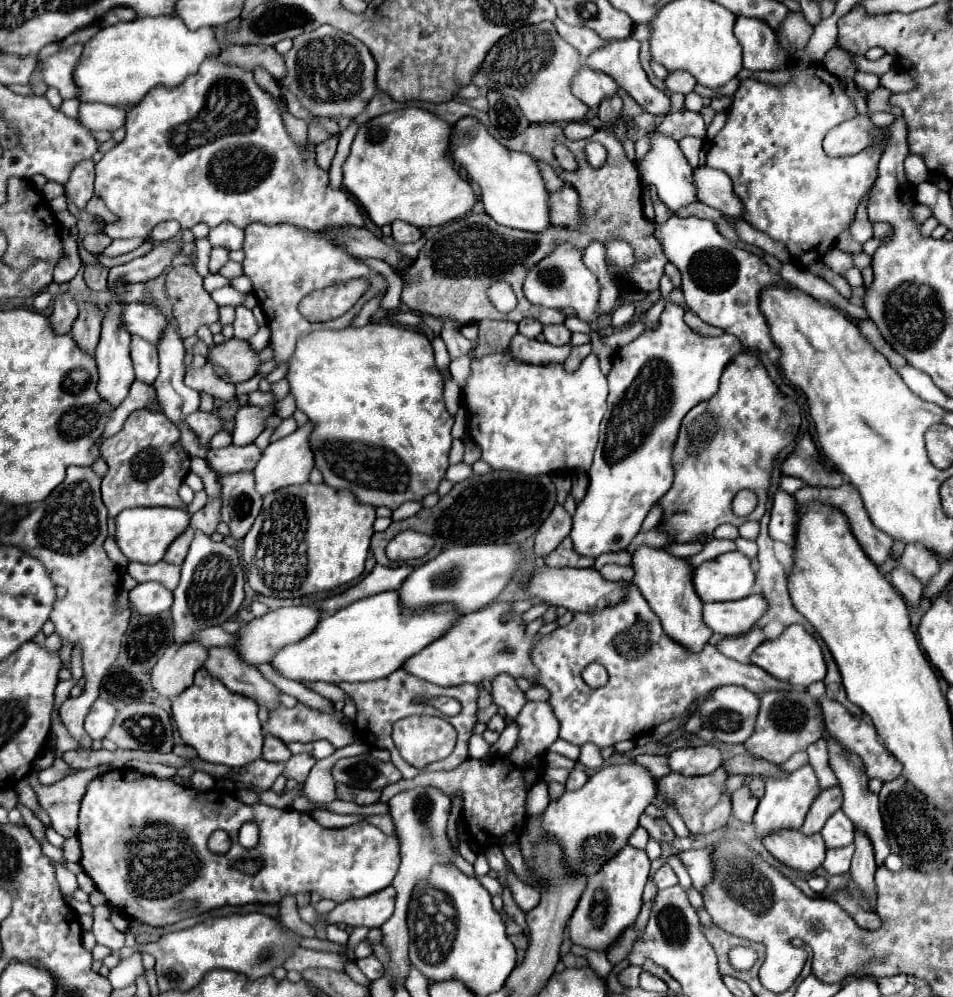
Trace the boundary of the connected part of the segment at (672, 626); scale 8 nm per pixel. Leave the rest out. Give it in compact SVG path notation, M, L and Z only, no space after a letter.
M641 546L633 554L633 568L635 568L633 584L637 584L637 588L649 602L651 610L659 616L665 634L683 648L687 648L689 652L701 652L701 646L709 642L713 632L703 624L701 618L703 602L695 594L691 582L693 568L683 558L675 558L661 548L649 548L649 546Z

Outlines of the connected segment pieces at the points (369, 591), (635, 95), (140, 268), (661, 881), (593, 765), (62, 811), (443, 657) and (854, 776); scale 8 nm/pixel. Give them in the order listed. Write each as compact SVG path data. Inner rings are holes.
M375 566L373 572L363 578L359 584L347 588L345 592L337 594L337 596L329 596L321 602L317 602L317 608L325 614L333 614L361 598L379 594L379 592L389 592L389 590L397 590L401 586L401 582L411 574L411 566L397 566L397 568L387 568L387 566Z
M633 38L613 40L613 42L609 42L607 48L593 52L593 54L585 60L585 64L591 66L591 68L595 68L595 70L599 70L599 72L609 74L609 76L611 76L623 90L627 90L627 94L629 94L637 104L641 104L647 112L651 112L651 114L669 114L669 110L671 110L671 100L669 100L669 96L667 96L663 90L655 88L655 86L649 82L645 70L643 70L643 66L641 66L641 62L639 62L639 42L637 42L637 40L633 40Z
M163 242L155 246L149 254L135 258L123 266L115 266L109 270L109 288L115 288L125 282L147 282L157 278L167 266L171 266L177 252L181 252L183 244L179 242Z
M665 864L665 866L661 866L661 868L655 872L653 882L657 884L659 890L663 890L663 888L667 888L667 886L675 886L675 884L677 884L677 876L675 876L673 868Z
M585 744L585 746L581 748L581 756L579 756L581 766L585 766L585 768L589 768L589 770L597 770L597 768L601 768L601 766L605 764L605 760L601 758L599 752L601 752L601 750L595 748L593 744Z
M103 768L79 770L79 772L63 778L61 782L57 782L53 786L43 786L37 780L37 772L29 772L25 780L35 790L39 804L49 814L51 826L63 838L73 838L77 834L77 824L79 824L81 796L83 796L85 788L89 786L89 782L101 774L105 774Z
M493 602L477 612L461 616L447 634L433 640L429 646L425 646L419 654L405 660L401 666L405 672L417 676L419 680L431 682L435 686L459 686L465 682L483 682L493 680L497 674L507 672L513 678L527 678L531 682L537 680L537 668L533 666L529 652L533 650L535 642L541 638L525 636L525 626L521 626L521 616L511 618L509 622L503 622L503 614L507 612L509 602Z
M827 734L827 748L829 748L829 766L835 772L835 776L839 778L839 786L843 790L843 806L841 810L845 812L845 816L849 816L849 820L855 824L857 832L865 832L865 836L869 836L873 840L873 852L875 852L875 864L883 866L885 858L889 856L889 840L885 840L885 824L881 820L881 812L879 812L879 800L877 794L871 794L867 790L867 782L869 778L865 778L865 770L861 760L851 754L845 752L839 744L835 744Z

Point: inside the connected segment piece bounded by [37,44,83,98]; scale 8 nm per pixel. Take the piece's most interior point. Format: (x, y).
(56, 70)

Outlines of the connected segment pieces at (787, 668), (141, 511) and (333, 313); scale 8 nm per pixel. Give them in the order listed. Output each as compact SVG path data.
M801 624L787 626L779 638L765 640L761 646L757 646L751 656L751 662L755 666L763 668L765 672L769 672L773 678L789 682L793 686L809 686L817 680L823 680L825 672L827 672L827 666L825 666L825 660L821 654L821 646Z
M163 506L131 508L131 510L123 510L115 522L117 522L117 544L121 552L129 560L141 564L153 564L153 562L161 562L171 542L185 532L185 528L189 526L189 514L183 508L163 508Z
M349 280L349 284L333 284L329 288L311 292L301 300L299 312L309 322L327 322L345 314L363 294L369 284L365 280Z

